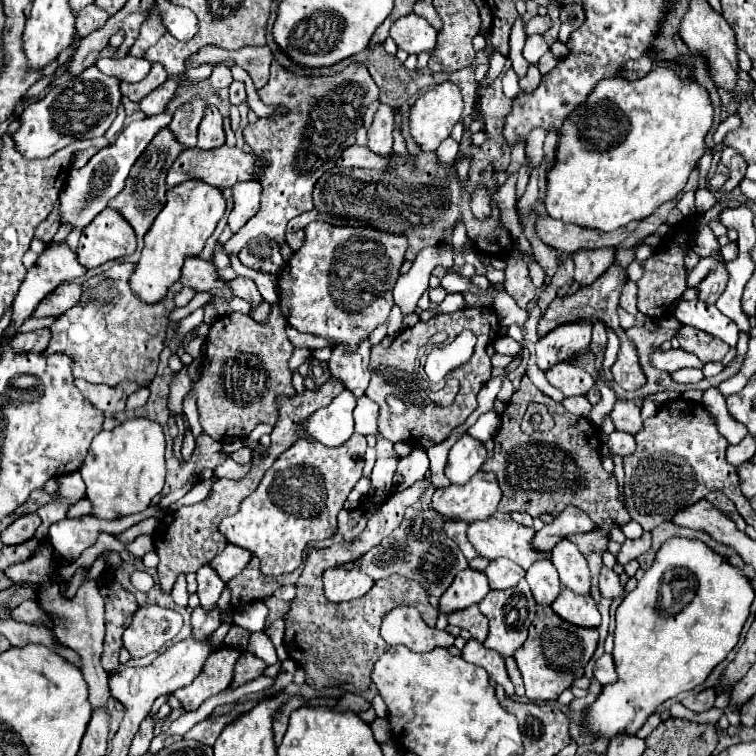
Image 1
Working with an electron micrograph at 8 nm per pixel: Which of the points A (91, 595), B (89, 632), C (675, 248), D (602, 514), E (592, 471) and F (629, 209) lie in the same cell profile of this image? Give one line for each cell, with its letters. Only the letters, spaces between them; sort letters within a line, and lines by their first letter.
A B
C
D E
F

